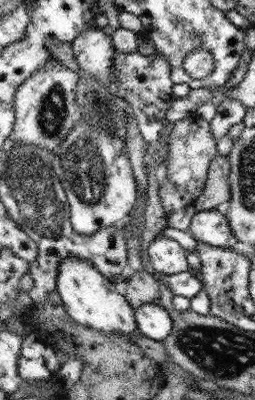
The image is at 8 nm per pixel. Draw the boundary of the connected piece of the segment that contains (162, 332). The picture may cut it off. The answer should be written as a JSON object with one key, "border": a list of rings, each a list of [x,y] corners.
{"border":[[[159,302],[145,303],[135,310],[138,329],[143,336],[163,342],[172,334],[172,317]]]}

